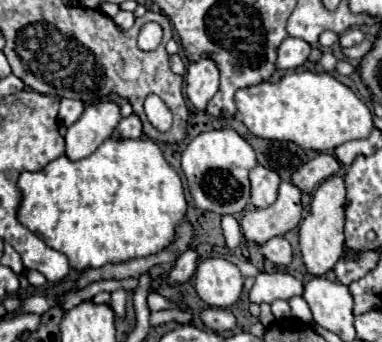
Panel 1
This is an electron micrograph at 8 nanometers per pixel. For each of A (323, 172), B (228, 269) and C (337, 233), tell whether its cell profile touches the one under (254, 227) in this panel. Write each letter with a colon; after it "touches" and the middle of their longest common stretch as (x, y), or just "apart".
A: touches (296, 185)
B: apart
C: touches (301, 218)

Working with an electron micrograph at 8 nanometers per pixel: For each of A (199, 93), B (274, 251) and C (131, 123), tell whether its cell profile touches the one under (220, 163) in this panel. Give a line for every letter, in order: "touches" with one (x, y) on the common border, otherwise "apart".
A: apart
B: apart
C: apart

